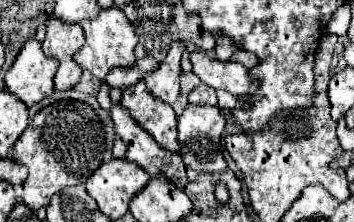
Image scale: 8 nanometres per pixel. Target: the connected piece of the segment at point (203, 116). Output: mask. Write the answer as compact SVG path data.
M187 104L185 112L177 120L179 130L179 144L181 144L181 156L185 164L189 164L195 170L213 170L221 172L227 170L227 162L221 152L221 134L225 130L225 118L221 116L221 110L215 106L195 106Z

